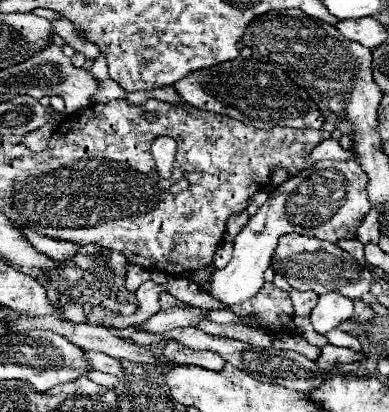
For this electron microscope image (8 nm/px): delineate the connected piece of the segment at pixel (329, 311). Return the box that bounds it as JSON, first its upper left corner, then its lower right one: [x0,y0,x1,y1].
[311,293,353,335]

